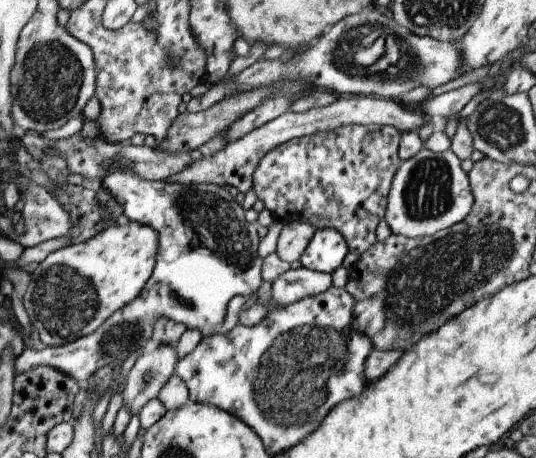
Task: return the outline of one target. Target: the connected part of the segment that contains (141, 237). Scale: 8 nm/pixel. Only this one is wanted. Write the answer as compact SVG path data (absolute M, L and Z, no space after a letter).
M120 220L88 240L51 252L32 266L23 304L46 347L58 347L92 334L108 316L142 292L160 248L158 232L146 224Z

